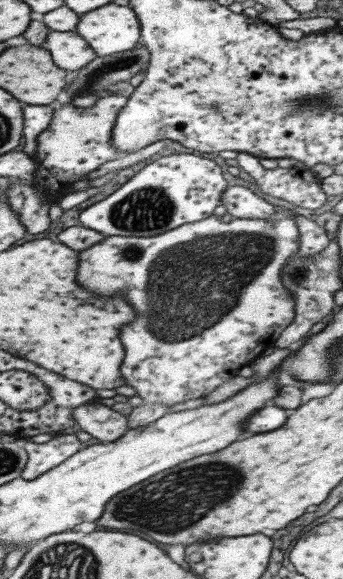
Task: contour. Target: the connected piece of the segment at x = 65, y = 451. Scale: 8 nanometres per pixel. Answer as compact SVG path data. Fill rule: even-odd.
M75 434L60 435L41 444L23 441L23 447L29 454L28 464L22 471L23 479L37 479L84 448L80 438Z

